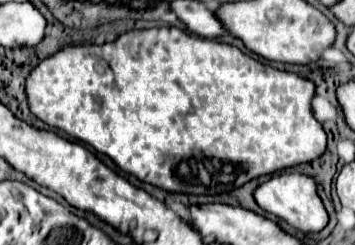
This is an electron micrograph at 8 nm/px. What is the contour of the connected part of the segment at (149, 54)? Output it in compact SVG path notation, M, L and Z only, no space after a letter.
M152 27L152 29L132 29L122 33L118 39L104 43L104 45L78 45L78 47L64 47L52 57L44 59L38 63L38 67L30 73L26 81L26 95L30 103L30 111L50 127L56 127L70 137L88 143L94 147L98 153L108 155L122 171L136 175L140 181L158 185L166 191L174 193L222 193L230 191L234 187L242 187L254 177L260 175L270 175L274 171L300 165L300 163L310 163L318 159L326 151L326 131L320 125L320 121L314 117L312 111L312 97L316 93L316 85L312 79L304 79L296 73L280 71L274 69L266 63L260 63L240 51L236 45L226 45L210 39L202 39L198 35L190 35L180 27Z

